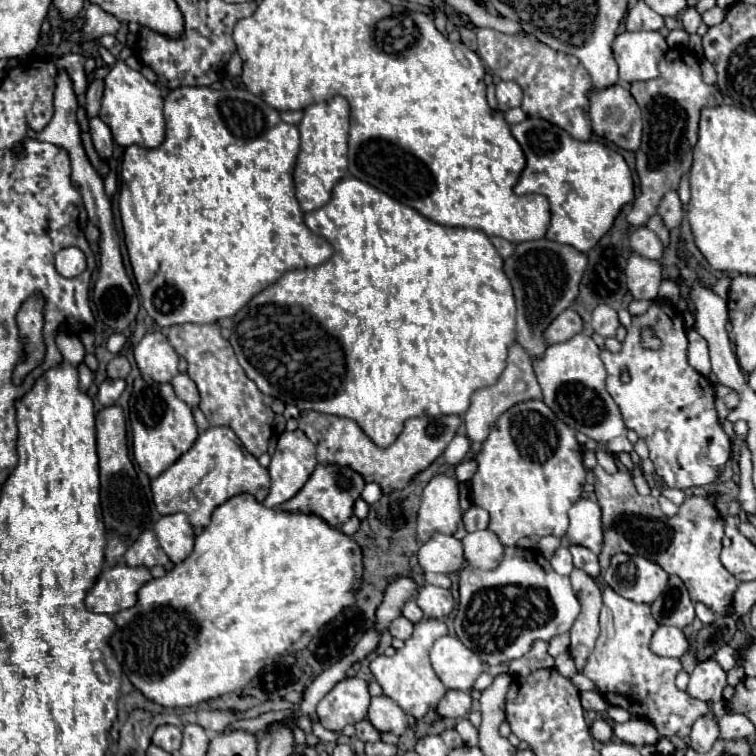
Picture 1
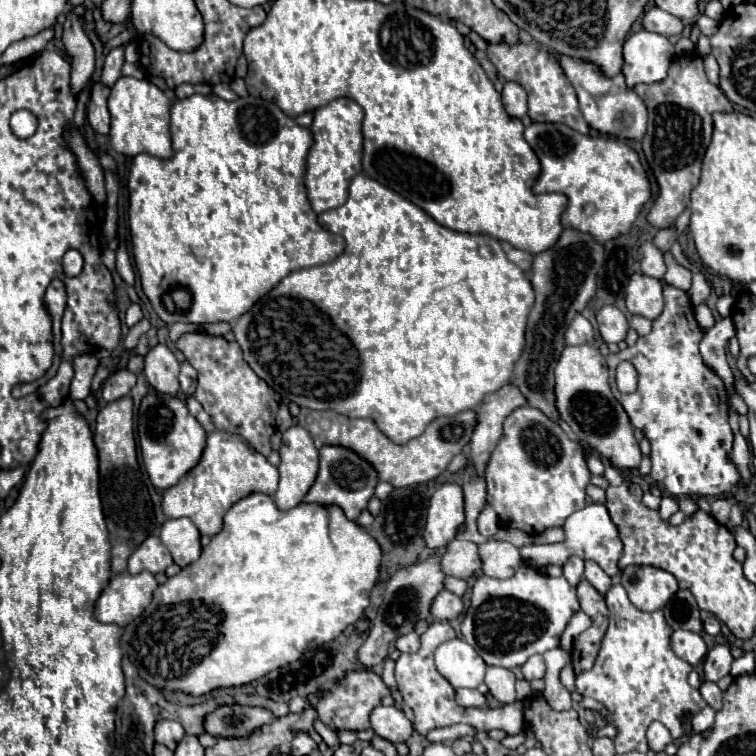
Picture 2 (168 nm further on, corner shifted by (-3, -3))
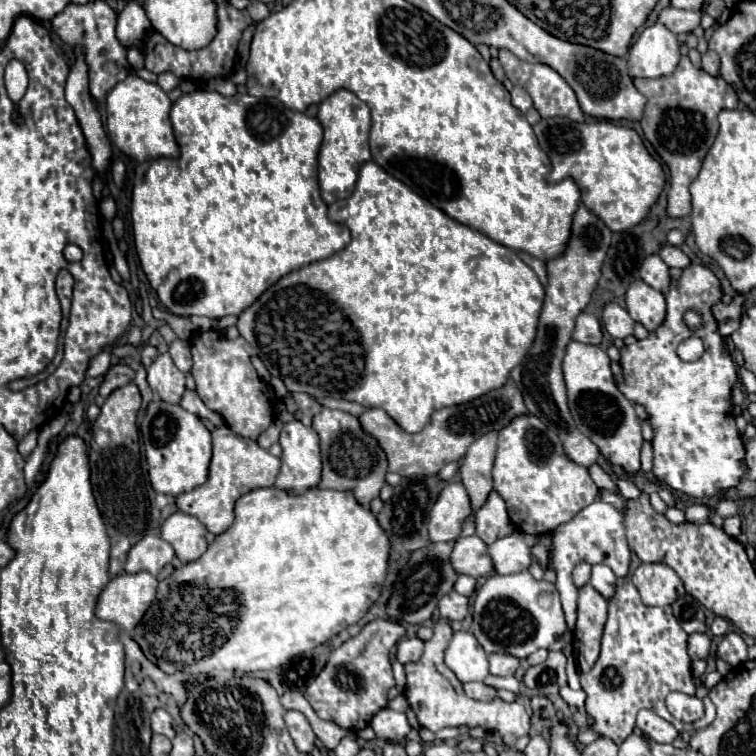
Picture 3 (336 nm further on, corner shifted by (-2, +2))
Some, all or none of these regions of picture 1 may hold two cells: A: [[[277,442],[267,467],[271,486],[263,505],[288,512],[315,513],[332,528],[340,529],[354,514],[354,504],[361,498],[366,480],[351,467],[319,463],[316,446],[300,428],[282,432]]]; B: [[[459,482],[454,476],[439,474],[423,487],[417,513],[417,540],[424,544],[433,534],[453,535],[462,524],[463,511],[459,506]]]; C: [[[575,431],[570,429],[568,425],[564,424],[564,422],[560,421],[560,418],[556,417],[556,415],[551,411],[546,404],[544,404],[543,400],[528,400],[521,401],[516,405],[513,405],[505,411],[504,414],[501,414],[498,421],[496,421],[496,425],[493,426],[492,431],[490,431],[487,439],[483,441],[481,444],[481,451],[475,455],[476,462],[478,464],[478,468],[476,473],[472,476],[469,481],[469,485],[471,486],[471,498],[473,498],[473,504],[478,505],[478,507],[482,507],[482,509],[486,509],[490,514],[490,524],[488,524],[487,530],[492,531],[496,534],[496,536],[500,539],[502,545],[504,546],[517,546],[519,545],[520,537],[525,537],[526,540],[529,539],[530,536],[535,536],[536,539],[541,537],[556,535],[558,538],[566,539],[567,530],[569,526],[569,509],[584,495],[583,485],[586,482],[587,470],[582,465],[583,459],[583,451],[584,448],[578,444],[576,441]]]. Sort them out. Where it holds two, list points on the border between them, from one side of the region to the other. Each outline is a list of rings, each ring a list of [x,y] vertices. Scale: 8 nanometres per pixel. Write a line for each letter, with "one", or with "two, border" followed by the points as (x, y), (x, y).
A: two, border (318, 463), (303, 486), (279, 507)
B: one
C: one

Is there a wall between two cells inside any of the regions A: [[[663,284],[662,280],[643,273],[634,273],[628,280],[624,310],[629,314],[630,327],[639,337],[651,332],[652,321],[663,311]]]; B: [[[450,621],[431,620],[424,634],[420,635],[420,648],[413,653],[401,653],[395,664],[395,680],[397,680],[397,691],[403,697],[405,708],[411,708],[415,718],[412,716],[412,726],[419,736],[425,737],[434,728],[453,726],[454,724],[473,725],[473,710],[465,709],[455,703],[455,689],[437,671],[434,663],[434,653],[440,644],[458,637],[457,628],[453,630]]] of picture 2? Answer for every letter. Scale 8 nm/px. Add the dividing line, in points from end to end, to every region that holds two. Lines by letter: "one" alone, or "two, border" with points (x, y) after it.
A: two, border (629, 316), (639, 314), (652, 320)
B: one

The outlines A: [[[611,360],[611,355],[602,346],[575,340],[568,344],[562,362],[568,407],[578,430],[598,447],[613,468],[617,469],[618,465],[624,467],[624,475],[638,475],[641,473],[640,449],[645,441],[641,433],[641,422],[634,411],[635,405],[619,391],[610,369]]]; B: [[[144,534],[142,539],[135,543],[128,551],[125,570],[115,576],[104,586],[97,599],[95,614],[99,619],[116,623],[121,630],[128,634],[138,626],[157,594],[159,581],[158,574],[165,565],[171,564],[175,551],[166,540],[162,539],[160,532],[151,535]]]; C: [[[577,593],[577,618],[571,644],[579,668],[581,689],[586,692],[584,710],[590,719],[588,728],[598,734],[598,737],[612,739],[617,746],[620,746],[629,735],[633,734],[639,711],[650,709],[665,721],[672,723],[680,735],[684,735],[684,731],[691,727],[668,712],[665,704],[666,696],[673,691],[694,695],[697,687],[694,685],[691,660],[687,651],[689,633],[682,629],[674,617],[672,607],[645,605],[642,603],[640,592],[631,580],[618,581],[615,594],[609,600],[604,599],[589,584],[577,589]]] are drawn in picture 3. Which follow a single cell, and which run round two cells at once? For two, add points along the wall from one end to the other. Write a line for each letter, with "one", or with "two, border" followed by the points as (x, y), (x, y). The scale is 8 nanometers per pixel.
A: one
B: two, border (124, 572), (133, 573), (140, 570), (148, 570), (156, 576)
C: two, border (608, 600), (606, 620), (602, 630), (597, 658), (588, 670), (579, 672)

